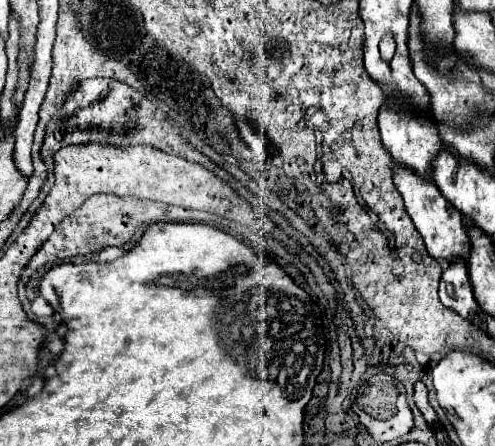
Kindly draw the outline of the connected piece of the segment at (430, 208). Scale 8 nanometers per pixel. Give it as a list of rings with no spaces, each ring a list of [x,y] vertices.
[[[393,165],[393,183],[405,201],[405,209],[413,219],[415,229],[423,237],[425,247],[433,257],[443,257],[445,261],[451,261],[469,255],[469,239],[463,227],[463,215],[441,195],[431,177],[423,179],[423,175],[417,175],[409,167]]]

